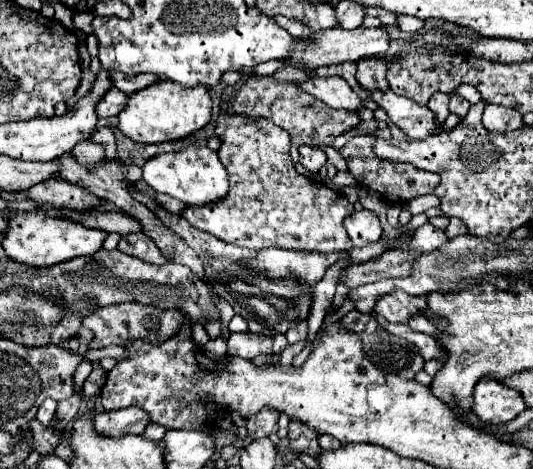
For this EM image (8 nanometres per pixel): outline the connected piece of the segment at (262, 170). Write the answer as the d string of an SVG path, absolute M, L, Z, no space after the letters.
M246 78L224 90L222 114L216 126L216 136L222 140L218 156L230 174L230 192L216 204L188 206L180 216L194 228L210 232L224 242L254 250L282 246L310 252L348 252L352 242L344 232L342 220L354 212L354 206L344 194L298 174L288 154L290 136L270 120L252 122L246 116L228 116L224 112L224 100L234 98Z

